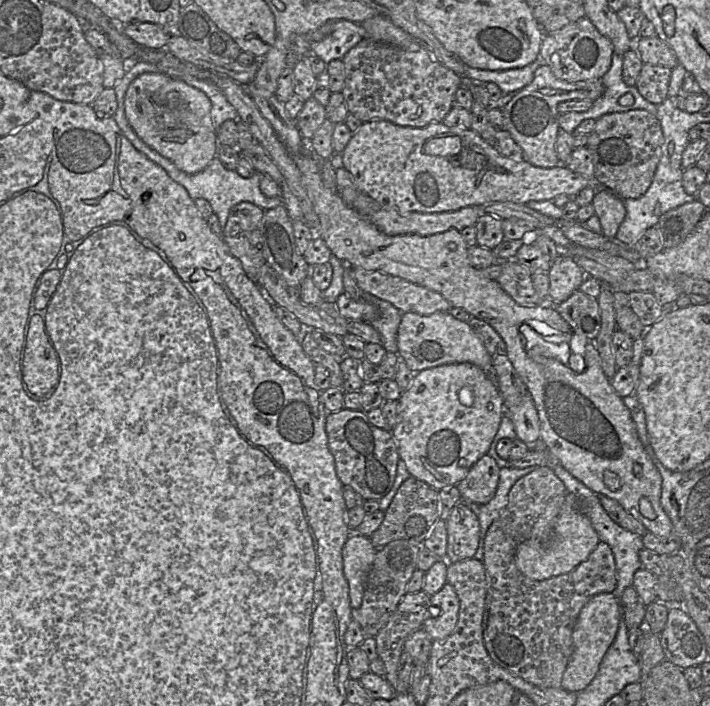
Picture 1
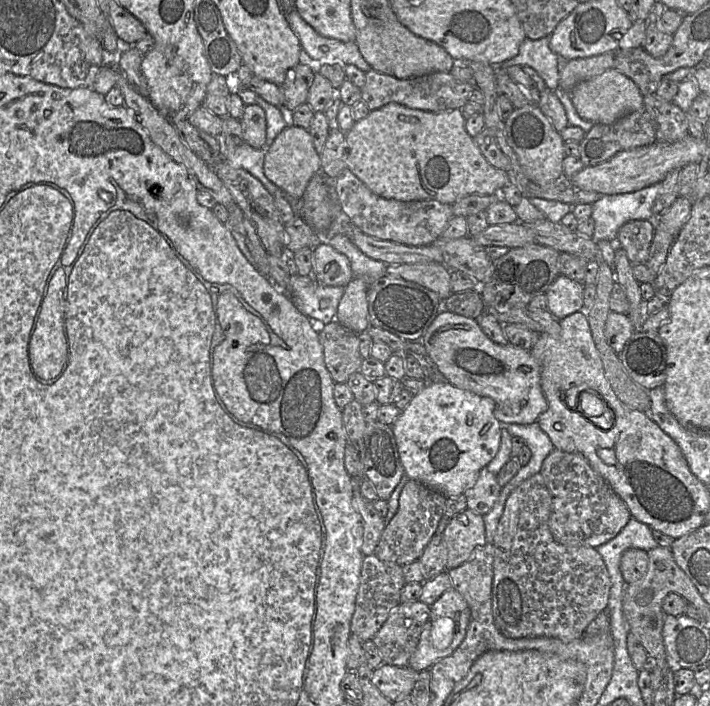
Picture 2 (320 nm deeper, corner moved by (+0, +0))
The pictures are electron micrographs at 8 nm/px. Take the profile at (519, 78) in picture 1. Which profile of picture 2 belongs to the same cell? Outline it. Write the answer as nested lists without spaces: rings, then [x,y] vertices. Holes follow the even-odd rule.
[[[550,35],[539,40],[527,37],[521,43],[519,53],[514,58],[504,62],[500,69],[510,66],[529,66],[543,79],[547,88],[552,91],[559,89],[562,57],[554,53],[549,46]]]

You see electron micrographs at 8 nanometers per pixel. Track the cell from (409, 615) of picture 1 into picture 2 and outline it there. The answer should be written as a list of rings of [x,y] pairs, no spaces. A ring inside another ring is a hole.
[[[420,600],[401,602],[392,610],[388,619],[372,639],[382,657],[383,664],[397,667],[409,664],[429,616],[430,606]]]

